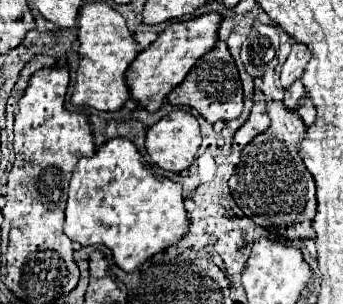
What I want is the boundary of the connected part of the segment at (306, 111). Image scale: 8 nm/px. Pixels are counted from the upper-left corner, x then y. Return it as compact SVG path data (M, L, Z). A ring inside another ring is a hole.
M306 98L306 104L304 104L302 108L298 108L298 114L300 114L300 118L302 118L308 126L314 124L314 120L316 120L316 108L314 108L314 104L312 104L310 98Z

